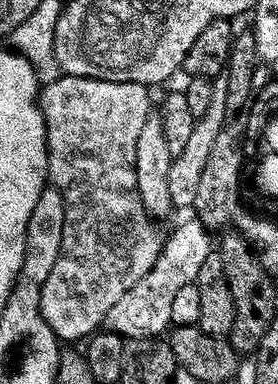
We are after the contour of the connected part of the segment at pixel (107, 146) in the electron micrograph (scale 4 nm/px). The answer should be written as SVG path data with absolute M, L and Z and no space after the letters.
M62 74L45 83L38 95L38 106L42 109L44 124L46 125L46 139L48 140L48 172L50 173L48 182L53 189L60 192L66 209L60 256L40 292L40 312L44 316L44 320L48 320L48 328L52 328L52 332L63 343L70 342L66 344L74 344L77 338L82 338L81 340L89 339L90 335L105 323L108 312L112 312L112 306L128 292L128 288L132 288L132 284L136 284L136 280L143 278L152 269L156 264L159 252L162 250L163 235L158 235L158 230L154 227L157 225L142 206L142 196L138 193L138 169L136 168L136 140L140 140L140 132L152 116L150 94L151 91L144 84L96 80L95 78L81 78L71 74Z

